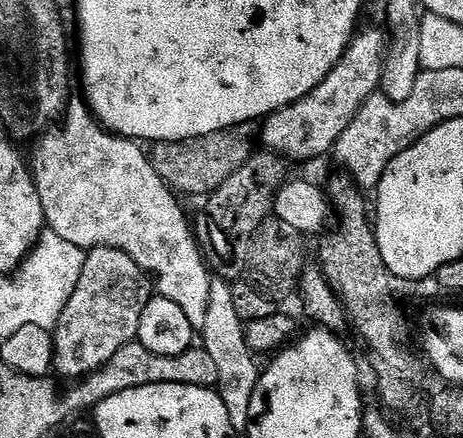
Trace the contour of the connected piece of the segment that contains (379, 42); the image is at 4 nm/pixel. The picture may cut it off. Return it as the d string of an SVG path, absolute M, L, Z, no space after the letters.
M380 30L356 33L337 65L327 73L325 80L321 80L321 84L317 84L317 88L313 88L313 92L267 115L262 123L263 130L261 126L261 142L268 151L291 162L311 162L334 151L341 132L353 124L353 116L361 112L365 100L379 90L385 57L385 34Z

